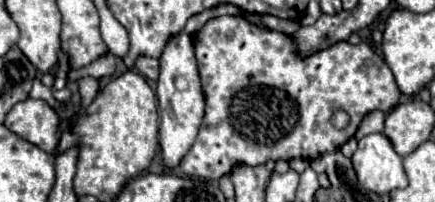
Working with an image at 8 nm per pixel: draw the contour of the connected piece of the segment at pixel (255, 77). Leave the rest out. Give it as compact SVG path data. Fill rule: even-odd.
M217 17L207 21L205 27L193 37L193 43L207 107L199 135L193 147L181 159L181 169L189 177L221 179L223 175L229 175L239 163L255 167L269 159L315 159L325 151L339 149L347 139L351 139L367 113L389 113L399 101L399 89L391 69L367 43L351 45L343 41L307 59L301 59L295 53L295 45L289 35L271 29L259 29L243 17ZM335 109L345 109L351 115L351 123L343 131L331 125L331 113Z

